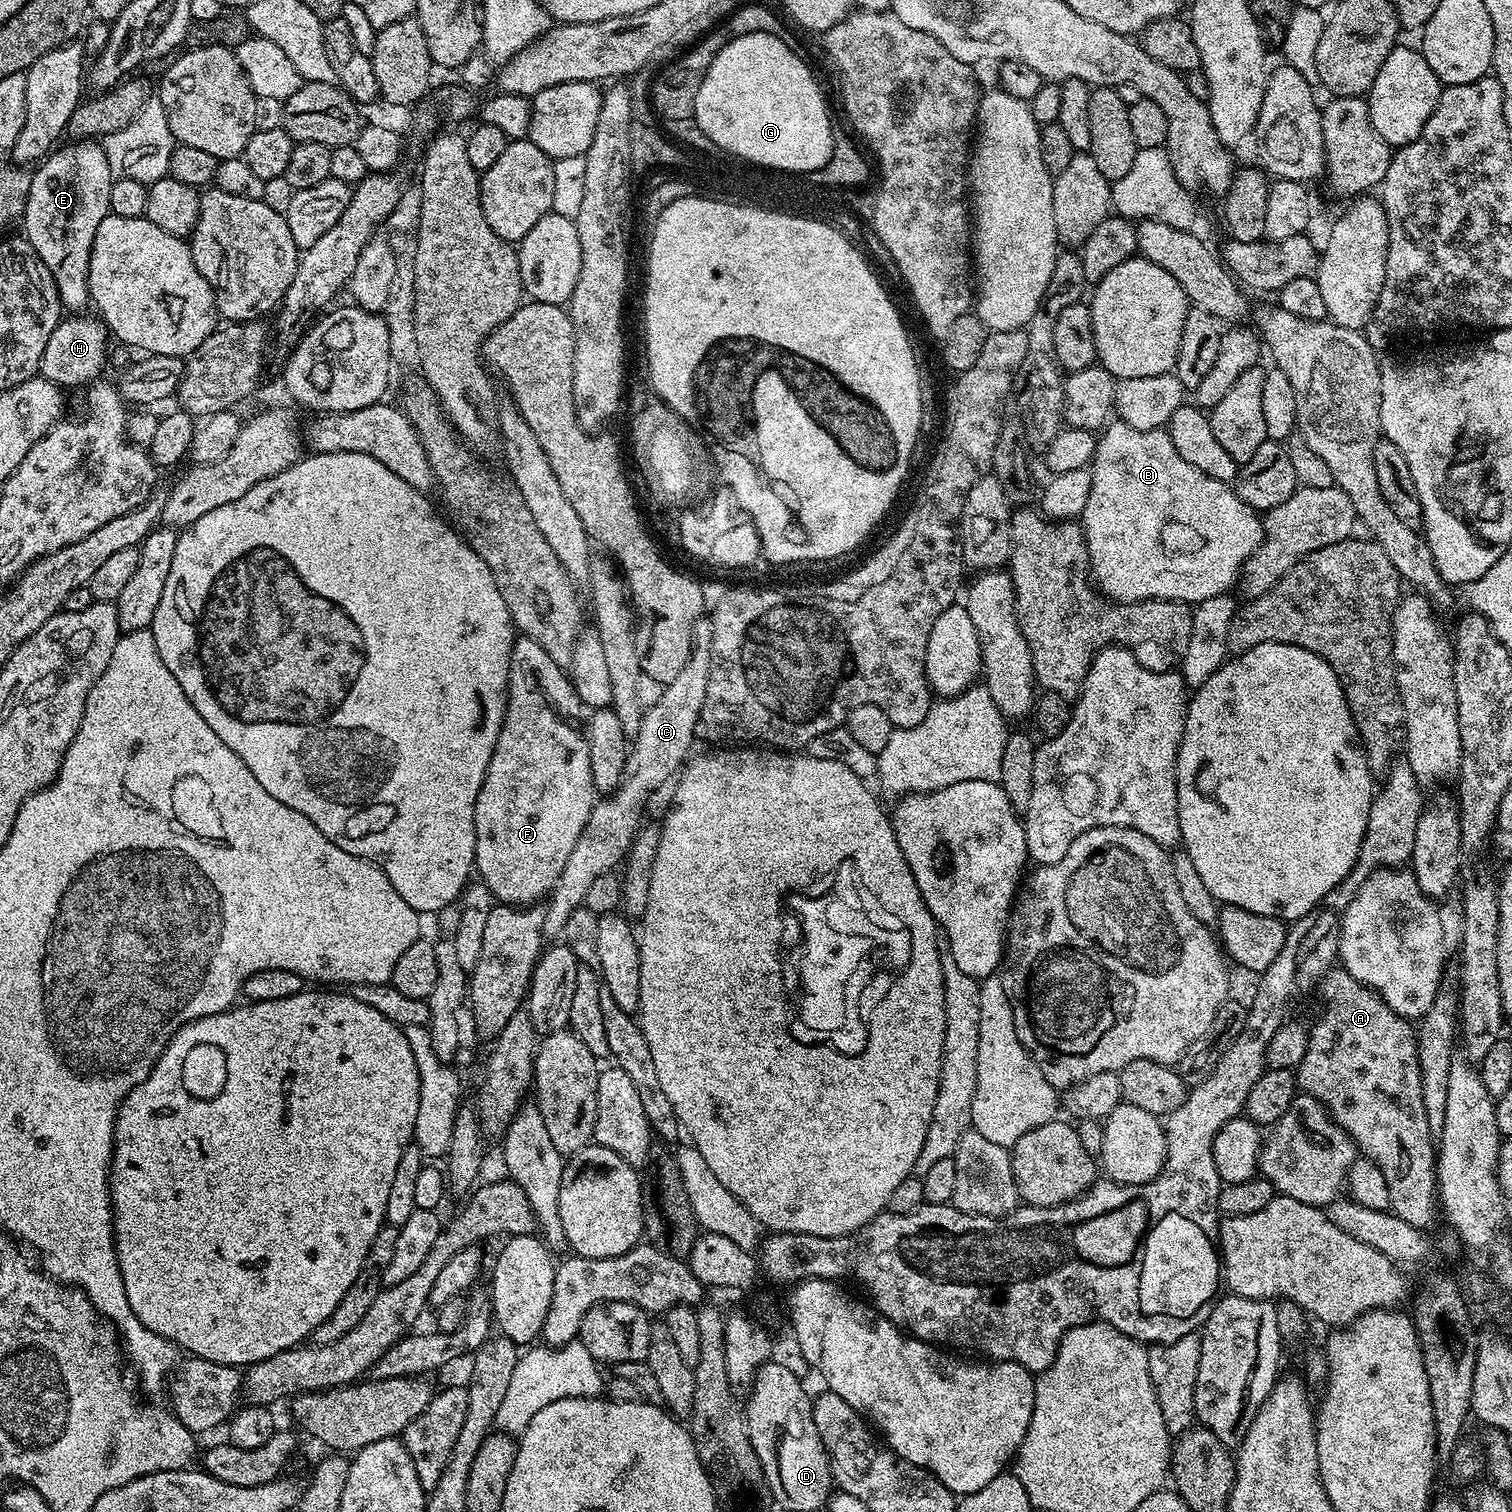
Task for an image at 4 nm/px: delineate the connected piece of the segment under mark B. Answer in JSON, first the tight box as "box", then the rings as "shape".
{"box":[1082,422,1264,606],"shape":[[[1112,422],[1099,433],[1096,442],[1096,454],[1092,457],[1090,465],[1092,469],[1092,485],[1090,486],[1090,498],[1086,498],[1086,506],[1082,513],[1082,527],[1084,537],[1088,543],[1088,562],[1090,576],[1095,587],[1107,599],[1117,604],[1133,604],[1139,600],[1178,600],[1182,604],[1195,606],[1201,604],[1206,598],[1223,596],[1229,591],[1231,584],[1239,581],[1244,563],[1250,558],[1250,554],[1264,540],[1264,525],[1256,509],[1246,506],[1242,498],[1238,498],[1235,487],[1229,486],[1225,481],[1215,480],[1202,470],[1190,466],[1185,462],[1182,454],[1174,450],[1174,442],[1170,442],[1167,431],[1164,428],[1154,430],[1134,430],[1134,426]]]}

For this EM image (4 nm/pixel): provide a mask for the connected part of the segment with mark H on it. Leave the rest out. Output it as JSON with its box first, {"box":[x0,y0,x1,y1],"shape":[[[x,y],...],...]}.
{"box":[40,314,110,389],"shape":[[[72,314],[61,319],[54,334],[50,334],[50,342],[46,342],[44,357],[40,363],[40,371],[43,379],[52,381],[53,384],[60,385],[61,389],[87,386],[101,379],[100,371],[110,360],[110,333],[103,320],[95,315]]]}

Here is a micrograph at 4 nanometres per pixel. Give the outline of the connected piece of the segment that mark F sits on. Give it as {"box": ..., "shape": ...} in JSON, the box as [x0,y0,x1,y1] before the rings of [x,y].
{"box":[474,638,598,906],"shape":[[[520,638],[513,643],[508,675],[508,705],[504,708],[504,725],[498,734],[478,802],[474,806],[476,835],[475,871],[499,903],[513,906],[532,906],[543,901],[574,850],[574,842],[582,834],[594,810],[598,793],[594,778],[590,778],[588,738],[564,716],[582,712],[578,694],[569,673],[553,662],[550,654],[538,642]]]}

